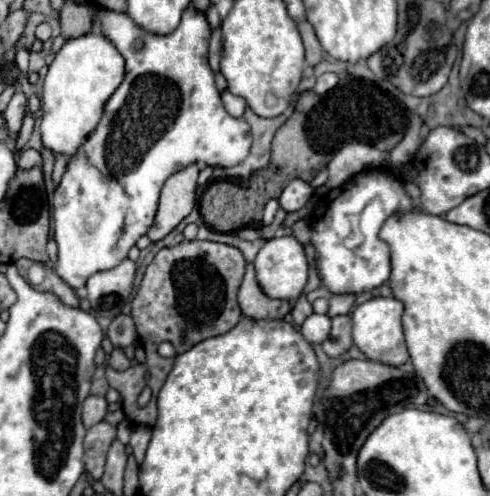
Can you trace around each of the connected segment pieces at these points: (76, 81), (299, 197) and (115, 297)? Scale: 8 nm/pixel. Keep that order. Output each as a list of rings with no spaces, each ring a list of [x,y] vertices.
[[[87,32],[71,38],[55,54],[43,84],[43,120],[41,138],[45,148],[57,154],[73,156],[79,144],[95,130],[109,96],[125,78],[125,60],[113,42],[101,32]]]
[[[293,180],[289,182],[289,186],[283,190],[281,198],[279,198],[279,206],[287,212],[295,212],[299,208],[303,208],[307,204],[307,200],[313,196],[313,188],[311,184],[303,182],[303,180]]]
[[[123,260],[123,264],[115,266],[111,272],[97,272],[91,276],[91,280],[87,280],[87,300],[91,302],[93,312],[111,316],[113,302],[115,306],[127,304],[133,292],[135,270],[135,262]]]

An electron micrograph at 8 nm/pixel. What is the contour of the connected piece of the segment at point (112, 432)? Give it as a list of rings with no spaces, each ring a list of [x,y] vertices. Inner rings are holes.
[[[99,422],[95,424],[95,428],[87,430],[85,436],[85,468],[87,472],[99,480],[103,476],[103,468],[105,468],[105,460],[107,460],[107,452],[109,446],[113,444],[113,440],[117,438],[117,426],[109,424],[109,422]]]

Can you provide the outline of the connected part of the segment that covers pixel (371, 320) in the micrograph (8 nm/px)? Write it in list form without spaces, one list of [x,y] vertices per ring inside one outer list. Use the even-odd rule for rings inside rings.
[[[371,298],[363,304],[359,304],[351,318],[353,318],[353,342],[355,346],[369,358],[381,364],[391,364],[399,366],[409,360],[409,350],[405,342],[405,332],[403,332],[403,322],[401,316],[405,312],[405,306],[397,298]]]

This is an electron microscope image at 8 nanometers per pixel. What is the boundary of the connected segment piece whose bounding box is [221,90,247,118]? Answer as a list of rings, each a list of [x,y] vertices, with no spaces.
[[[225,90],[223,92],[223,104],[225,104],[225,108],[227,108],[227,112],[231,114],[231,116],[235,116],[235,118],[241,118],[243,116],[243,112],[245,112],[245,100],[243,98],[239,98],[239,96],[233,96],[229,90]]]

